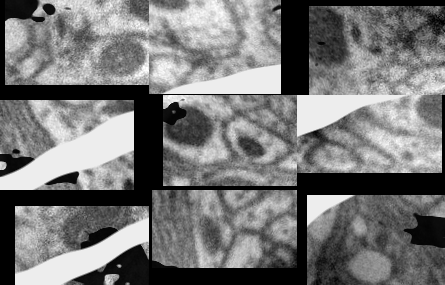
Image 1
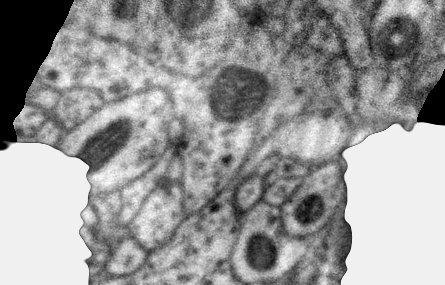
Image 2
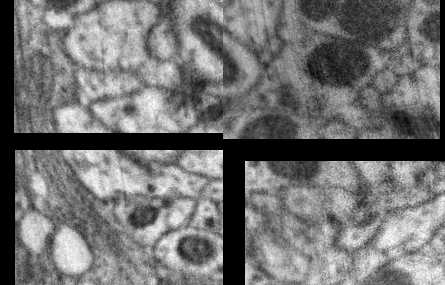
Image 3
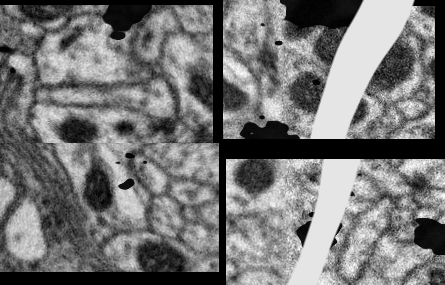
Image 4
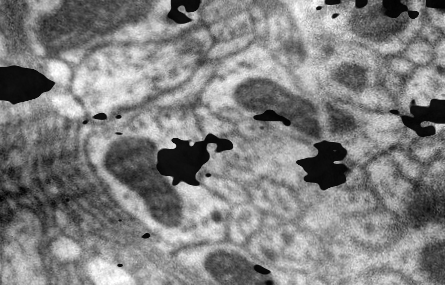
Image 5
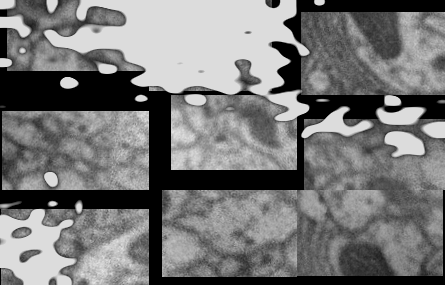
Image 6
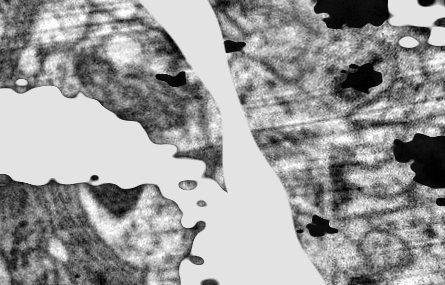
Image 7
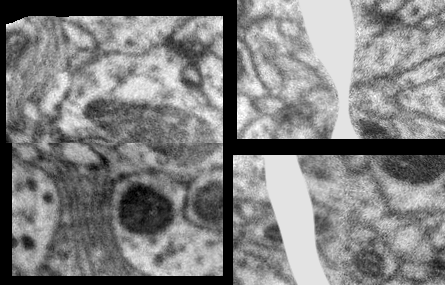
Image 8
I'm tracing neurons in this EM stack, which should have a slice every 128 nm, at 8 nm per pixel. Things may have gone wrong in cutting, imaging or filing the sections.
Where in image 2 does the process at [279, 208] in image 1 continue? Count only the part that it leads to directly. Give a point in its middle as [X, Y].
[108, 205]

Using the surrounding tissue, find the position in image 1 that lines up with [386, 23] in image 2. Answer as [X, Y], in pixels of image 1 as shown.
[133, 43]

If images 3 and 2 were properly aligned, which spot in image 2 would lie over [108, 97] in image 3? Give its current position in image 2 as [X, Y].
[144, 250]

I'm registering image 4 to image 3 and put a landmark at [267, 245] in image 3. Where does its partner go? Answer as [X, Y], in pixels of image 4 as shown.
[232, 262]

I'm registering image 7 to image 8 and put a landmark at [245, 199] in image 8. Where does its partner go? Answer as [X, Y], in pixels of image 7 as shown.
[260, 10]

